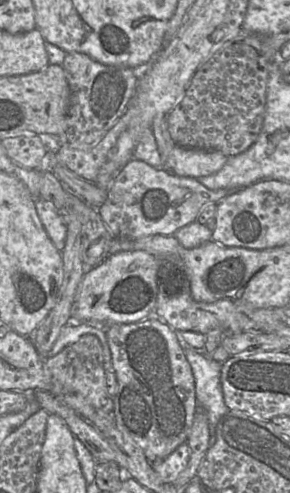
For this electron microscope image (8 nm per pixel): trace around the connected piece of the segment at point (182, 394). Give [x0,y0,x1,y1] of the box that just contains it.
[105,318,197,463]

